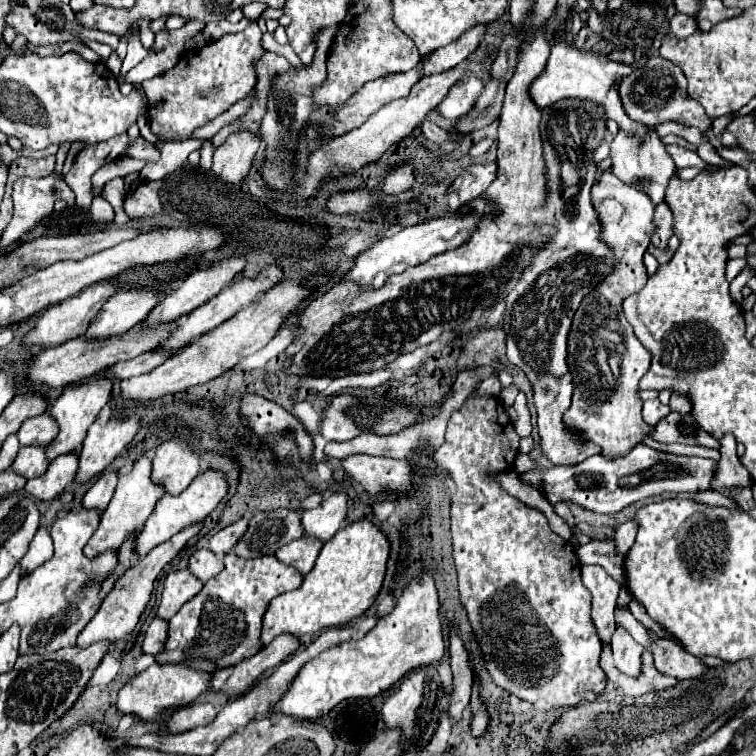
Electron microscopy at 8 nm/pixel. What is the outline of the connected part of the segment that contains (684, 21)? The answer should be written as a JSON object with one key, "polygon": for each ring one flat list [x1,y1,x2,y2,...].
{"polygon":[[677,13,673,19,671,19,671,33,677,35,677,37,687,37,687,35,693,35,697,31,697,21,695,17,689,17,689,15,683,15,683,13]]}

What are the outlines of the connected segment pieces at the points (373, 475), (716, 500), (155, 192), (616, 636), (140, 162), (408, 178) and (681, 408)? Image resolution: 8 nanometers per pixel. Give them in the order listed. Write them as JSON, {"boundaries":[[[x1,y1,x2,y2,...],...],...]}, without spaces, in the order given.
{"boundaries":[[[351,455,343,459,345,471,363,485,369,495,379,495,387,491,407,491,411,489,411,465,399,459,371,457,371,455]],[[701,491,701,493,697,493,695,497,693,497,697,503,705,503,705,505,725,505,725,507,736,509,738,505,735,505,727,495,723,495,723,493,719,493,719,491]],[[149,181,141,183,133,193,125,197,125,211,131,217,153,217,163,211,159,191,163,187,163,181]],[[615,627,611,635,611,647,613,647,613,659,619,671,625,675,637,677,641,673,641,653,643,647,633,641,633,637,625,631,625,627]],[[121,157,105,167,101,167,92,177,92,186,96,189,103,189,103,185,113,179,113,177,125,177,129,173,139,173,147,165,145,159,135,159,135,157]],[[409,163,395,167,385,179,383,179,383,193,387,195,399,195,407,191,415,183,415,173]],[[673,395,671,397,671,403,669,403,669,407,673,409,673,411,679,411,679,413,689,413,691,411,691,403,689,403,689,397,687,395]]]}

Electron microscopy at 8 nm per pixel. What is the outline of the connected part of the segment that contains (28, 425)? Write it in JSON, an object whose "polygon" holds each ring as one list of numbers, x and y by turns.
{"polygon":[[37,415,33,419,27,419,21,429,19,429,19,441,21,445,39,445,39,447,47,447,53,437,57,435,57,421,49,415]]}

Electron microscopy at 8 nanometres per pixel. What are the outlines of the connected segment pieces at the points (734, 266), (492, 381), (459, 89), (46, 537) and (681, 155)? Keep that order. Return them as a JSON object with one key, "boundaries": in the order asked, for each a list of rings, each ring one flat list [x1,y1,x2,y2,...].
{"boundaries":[[[745,258,729,259,726,263,726,279,733,281,733,279,735,279,735,277,741,273,741,269,743,269,745,265]],[[497,373,489,375,487,379,481,381,481,387,479,387,479,393,481,395,491,395,491,397,497,397,501,391,501,385,499,385,499,379,497,379]],[[481,77,459,79,449,89,445,99,435,107,435,111,445,119,457,119,459,115,465,115,475,105,475,99,481,93,481,89,483,89]],[[41,525,39,531,35,533,35,537,29,543,25,557,21,559,23,575,31,573,35,567,39,567,47,559,51,559,51,555,53,555,53,541,51,541,51,535,49,535,49,527]],[[667,144,665,149,673,157,677,167,685,167,685,165,691,167,693,165,693,167,699,167,701,171,707,171,707,163,695,151,689,151,689,149,685,149,685,147,677,144]]]}

